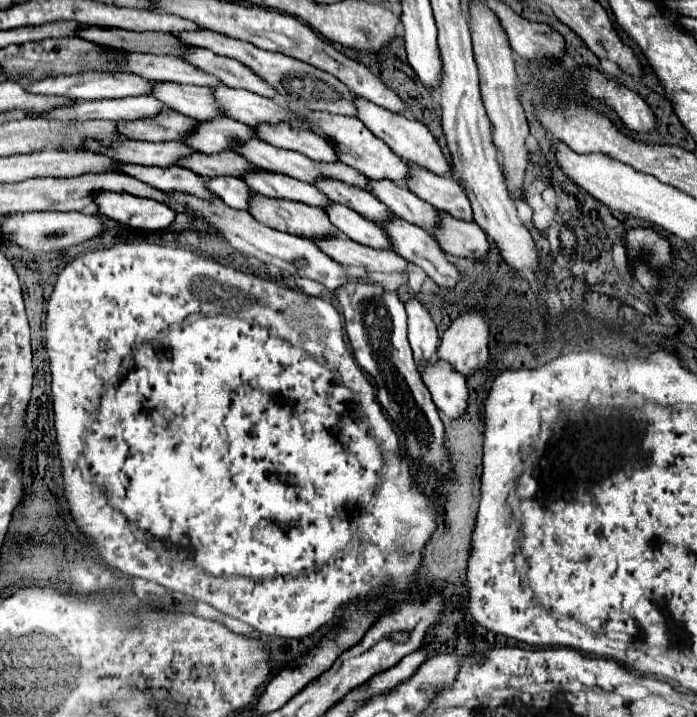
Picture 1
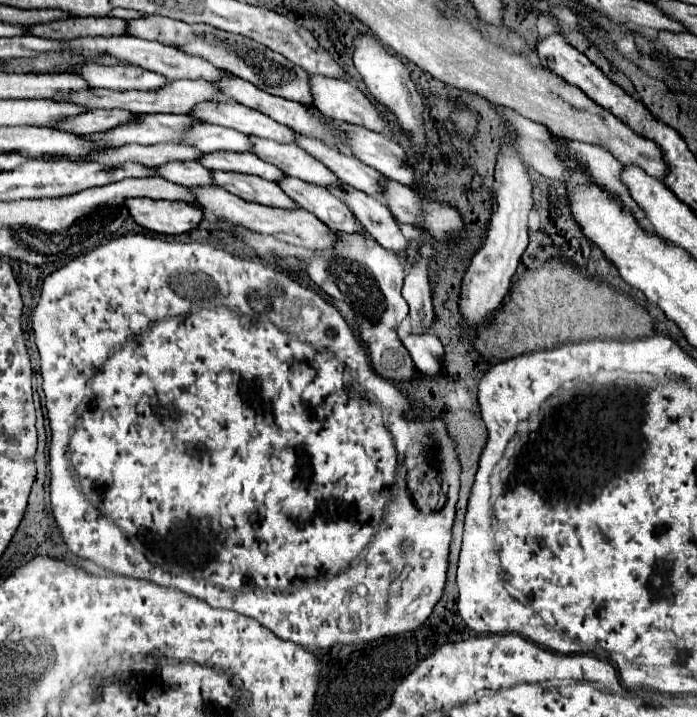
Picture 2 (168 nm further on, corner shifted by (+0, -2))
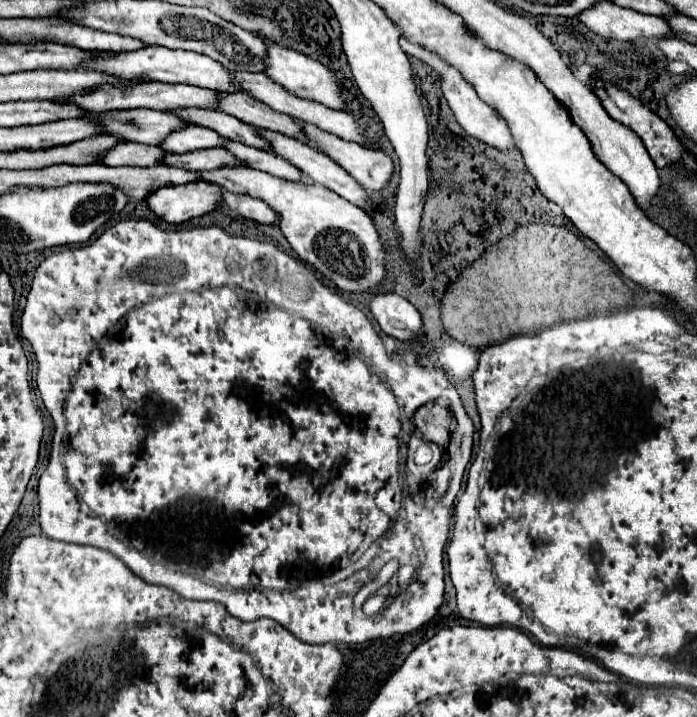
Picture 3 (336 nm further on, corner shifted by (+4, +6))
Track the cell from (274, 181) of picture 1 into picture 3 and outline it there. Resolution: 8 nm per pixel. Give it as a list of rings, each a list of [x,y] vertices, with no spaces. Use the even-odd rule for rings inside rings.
[[[189,124],[189,128],[181,128],[181,132],[173,132],[173,136],[169,136],[169,140],[165,140],[165,144],[159,144],[161,148],[165,148],[165,152],[193,152],[193,150],[201,150],[201,148],[215,148],[215,146],[223,146],[223,136],[219,136],[217,132],[203,128],[203,126],[195,126]]]

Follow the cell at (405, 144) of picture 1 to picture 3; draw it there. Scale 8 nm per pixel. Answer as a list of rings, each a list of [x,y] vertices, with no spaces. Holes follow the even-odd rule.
[[[271,44],[265,52],[265,74],[273,82],[281,84],[287,92],[293,92],[295,96],[315,100],[315,102],[329,106],[329,108],[335,108],[335,110],[341,110],[345,104],[345,100],[339,92],[339,82],[333,76],[333,72],[329,68],[325,68],[321,62],[311,60],[309,56],[305,56],[297,50],[291,50],[291,48],[285,48],[279,44]]]

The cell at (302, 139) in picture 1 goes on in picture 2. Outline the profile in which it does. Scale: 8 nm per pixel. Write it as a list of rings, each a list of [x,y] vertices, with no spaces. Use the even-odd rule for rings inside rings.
[[[203,102],[203,104],[197,104],[197,108],[191,114],[203,122],[233,128],[249,136],[277,140],[279,144],[295,144],[295,132],[289,126],[277,124],[269,116],[253,108],[245,108],[237,102],[227,102],[227,104]]]

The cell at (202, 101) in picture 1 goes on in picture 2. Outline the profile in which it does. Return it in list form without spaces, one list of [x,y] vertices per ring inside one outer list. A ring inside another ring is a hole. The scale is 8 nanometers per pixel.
[[[85,64],[85,68],[79,68],[77,74],[81,74],[93,88],[109,88],[117,92],[127,92],[127,90],[153,92],[169,82],[165,76],[157,72],[149,72],[139,66],[127,66],[127,64],[115,64],[115,66]]]

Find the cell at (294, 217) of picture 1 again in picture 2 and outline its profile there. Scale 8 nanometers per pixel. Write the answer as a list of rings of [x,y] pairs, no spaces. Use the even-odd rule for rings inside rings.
[[[213,172],[213,180],[217,186],[225,188],[227,192],[255,204],[265,204],[271,208],[287,208],[287,210],[299,208],[297,202],[285,196],[285,192],[281,192],[277,184],[269,184],[267,180],[259,180],[257,176],[245,176],[237,172]]]

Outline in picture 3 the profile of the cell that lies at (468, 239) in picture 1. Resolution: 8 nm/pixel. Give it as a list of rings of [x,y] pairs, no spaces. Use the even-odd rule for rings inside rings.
[[[299,122],[299,126],[309,142],[319,146],[321,152],[329,154],[331,160],[335,160],[343,170],[347,170],[363,188],[379,192],[389,182],[393,164],[387,154],[369,150],[361,144],[345,142],[339,136],[321,132],[321,128],[309,122]]]

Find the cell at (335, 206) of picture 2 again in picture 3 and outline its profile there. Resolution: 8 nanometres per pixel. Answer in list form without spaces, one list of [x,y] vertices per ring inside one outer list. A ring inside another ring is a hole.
[[[225,140],[225,150],[233,152],[233,156],[237,156],[237,160],[241,160],[243,164],[255,168],[255,170],[263,170],[267,174],[279,176],[283,180],[291,180],[291,182],[301,182],[301,172],[289,164],[287,160],[275,156],[273,152],[265,152],[259,148],[249,148],[247,144],[237,144],[235,140]]]

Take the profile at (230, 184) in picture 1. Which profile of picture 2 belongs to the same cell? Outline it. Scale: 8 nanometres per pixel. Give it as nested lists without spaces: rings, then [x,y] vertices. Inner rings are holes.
[[[171,162],[171,164],[157,168],[157,172],[165,180],[173,180],[175,184],[189,186],[189,188],[193,188],[193,186],[195,188],[197,186],[215,186],[211,170],[207,170],[199,162]]]

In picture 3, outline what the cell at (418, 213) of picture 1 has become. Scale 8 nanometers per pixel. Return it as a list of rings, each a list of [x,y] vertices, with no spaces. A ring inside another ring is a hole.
[[[217,92],[217,98],[221,100],[221,112],[229,112],[231,116],[245,120],[245,124],[253,124],[255,128],[283,132],[295,140],[309,144],[309,140],[301,132],[299,124],[291,116],[271,110],[269,106],[251,98],[249,94],[245,94],[245,92]]]

